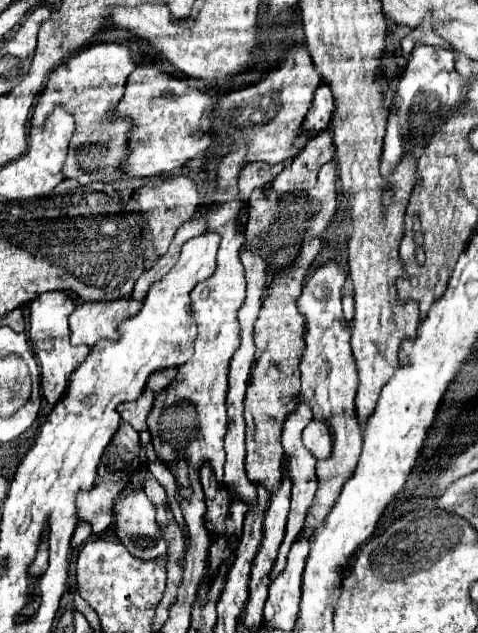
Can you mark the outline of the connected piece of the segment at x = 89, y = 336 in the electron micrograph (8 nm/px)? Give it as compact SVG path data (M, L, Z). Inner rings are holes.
M132 297L116 301L80 301L70 315L72 343L92 347L100 339L118 339L118 323L136 311L140 311L140 301Z

